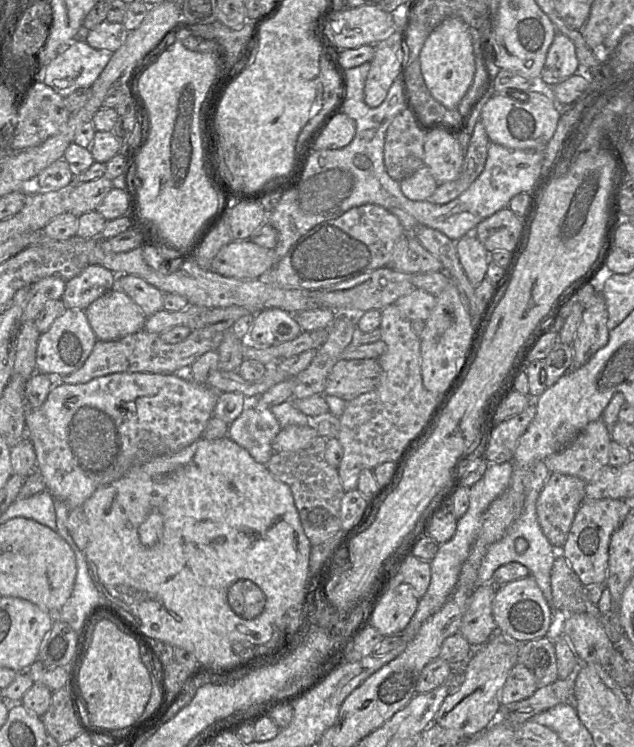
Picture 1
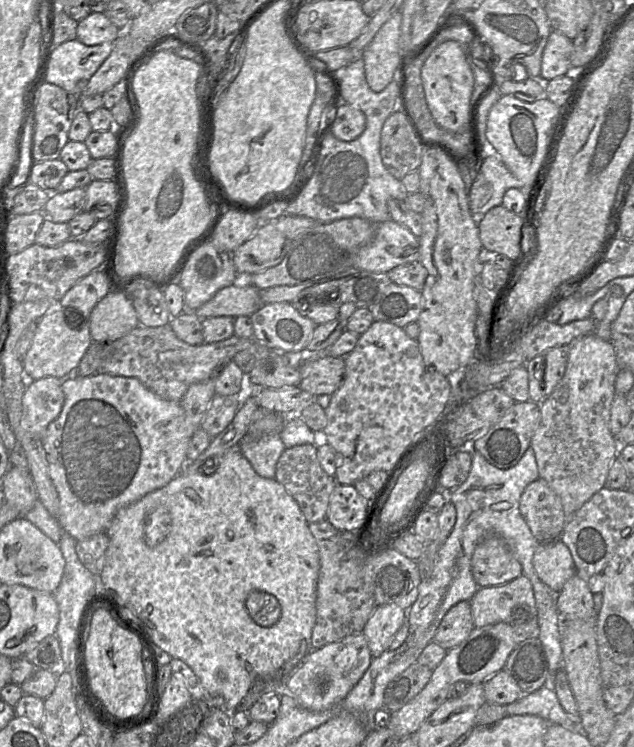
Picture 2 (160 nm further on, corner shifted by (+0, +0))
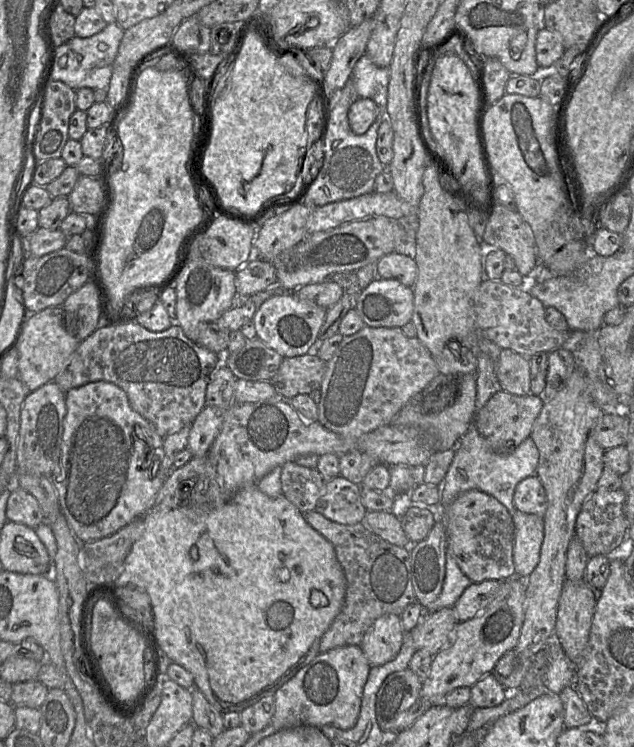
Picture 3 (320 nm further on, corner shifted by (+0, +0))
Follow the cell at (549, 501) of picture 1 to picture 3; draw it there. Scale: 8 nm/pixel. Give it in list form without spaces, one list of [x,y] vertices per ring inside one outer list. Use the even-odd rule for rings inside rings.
[[[531,475],[516,485],[513,503],[521,512],[544,517],[547,509],[546,491],[537,475]]]

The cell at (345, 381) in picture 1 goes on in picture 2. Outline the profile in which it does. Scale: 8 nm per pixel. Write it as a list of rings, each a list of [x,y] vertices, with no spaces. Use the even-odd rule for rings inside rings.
[[[326,356],[322,359],[302,363],[299,367],[299,387],[314,396],[332,395],[340,386],[345,361],[342,357]]]

